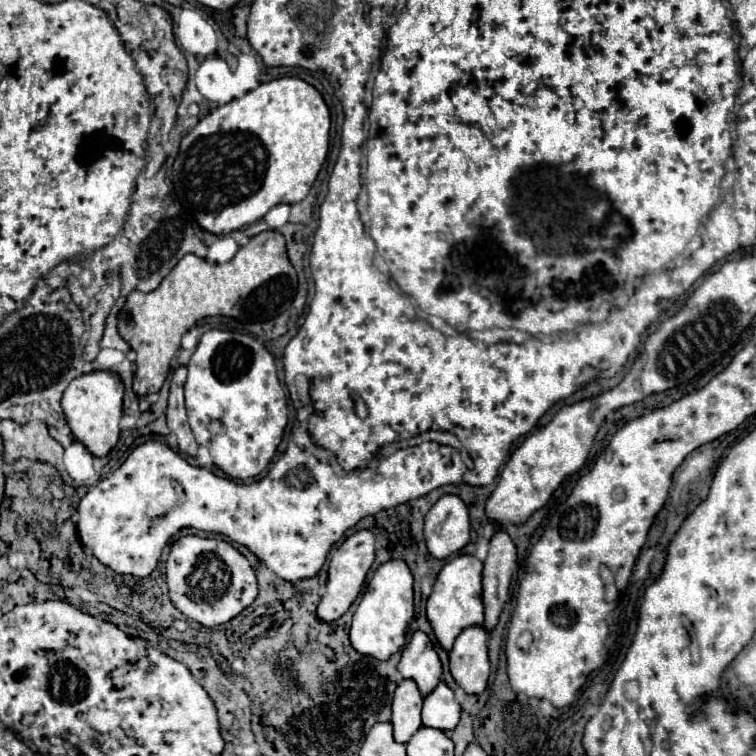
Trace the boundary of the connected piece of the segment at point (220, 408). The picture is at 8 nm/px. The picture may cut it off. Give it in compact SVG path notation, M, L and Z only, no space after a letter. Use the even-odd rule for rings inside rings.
M209 330L201 336L199 346L187 364L187 370L185 406L195 440L211 450L215 466L219 466L227 476L237 480L257 476L271 462L287 426L287 400L277 378L273 356L257 338L249 334Z

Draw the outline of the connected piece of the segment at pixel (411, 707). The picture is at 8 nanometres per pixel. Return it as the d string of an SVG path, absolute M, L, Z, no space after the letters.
M403 680L393 696L393 738L395 742L409 742L409 738L421 728L423 696L413 680Z

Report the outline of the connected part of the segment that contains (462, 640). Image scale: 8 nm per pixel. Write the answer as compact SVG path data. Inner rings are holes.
M481 626L465 628L457 636L455 646L449 652L451 676L467 694L481 694L487 688L487 638L489 634Z

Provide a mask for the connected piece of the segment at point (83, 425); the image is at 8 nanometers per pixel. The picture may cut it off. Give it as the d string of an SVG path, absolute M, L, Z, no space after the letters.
M89 372L75 378L63 392L61 408L75 442L81 442L93 456L107 456L113 450L119 440L119 420L123 414L123 384L117 374Z

